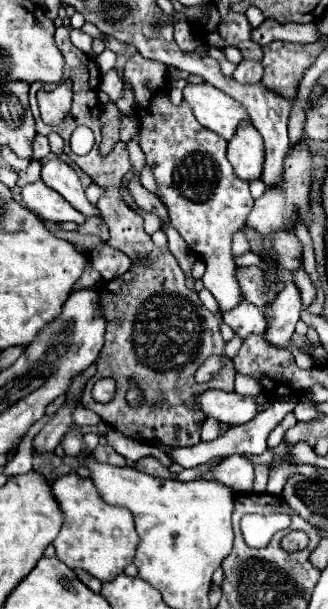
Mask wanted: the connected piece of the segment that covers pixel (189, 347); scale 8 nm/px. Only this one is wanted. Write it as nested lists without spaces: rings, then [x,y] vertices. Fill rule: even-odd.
[[[65,26],[57,28],[55,44],[65,58],[63,78],[73,78],[73,110],[67,114],[67,118],[59,126],[43,124],[39,118],[37,104],[35,104],[35,92],[41,88],[41,82],[31,84],[29,100],[31,100],[31,110],[35,114],[37,134],[47,136],[49,132],[57,132],[65,140],[65,154],[73,162],[77,162],[95,184],[105,188],[105,194],[99,198],[97,208],[101,210],[101,216],[111,232],[111,238],[107,240],[107,244],[125,252],[133,262],[131,268],[123,276],[109,280],[105,284],[105,288],[99,292],[101,310],[107,320],[107,330],[105,330],[105,346],[103,346],[99,358],[95,360],[97,374],[91,380],[95,382],[103,376],[115,378],[119,384],[119,394],[111,402],[99,404],[91,396],[93,384],[87,384],[85,394],[81,396],[81,404],[85,408],[91,408],[93,412],[97,412],[109,428],[125,434],[127,438],[133,438],[139,442],[161,440],[167,446],[177,446],[177,448],[199,444],[199,432],[201,432],[201,424],[203,424],[205,416],[195,406],[195,396],[199,392],[209,389],[234,391],[237,372],[224,352],[225,340],[221,336],[221,324],[223,324],[221,312],[213,314],[203,306],[203,302],[199,300],[199,294],[195,290],[187,288],[185,276],[183,276],[175,256],[169,250],[159,250],[151,242],[151,236],[143,228],[143,218],[121,200],[117,188],[119,188],[121,178],[129,172],[131,164],[129,164],[123,142],[117,142],[107,156],[101,156],[101,152],[99,152],[101,102],[97,98],[97,90],[99,90],[101,70],[93,58],[89,58],[83,50],[73,46]],[[77,126],[87,126],[95,134],[95,146],[85,156],[77,156],[69,146],[71,132]],[[141,258],[149,260],[151,264],[149,266],[139,264],[137,260],[141,260]],[[212,355],[223,356],[224,367],[207,384],[197,384],[193,378],[195,370],[203,364],[201,360]],[[131,380],[135,380],[135,384],[139,384],[139,388],[145,390],[145,394],[147,394],[145,404],[137,406],[135,410],[127,404],[123,388],[121,388],[121,384],[131,384]],[[153,402],[157,402],[161,406],[151,408]]]

